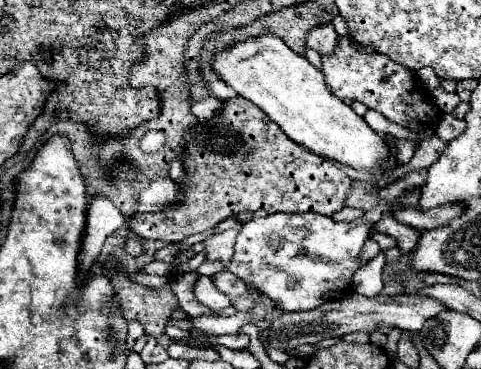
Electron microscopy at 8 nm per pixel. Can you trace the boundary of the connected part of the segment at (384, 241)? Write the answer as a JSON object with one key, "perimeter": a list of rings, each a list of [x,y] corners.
{"perimeter":[[[373,228],[370,229],[369,237],[376,240],[380,247],[380,251],[388,251],[392,247],[398,247],[398,241],[390,235],[382,235],[382,233],[377,232]]]}

